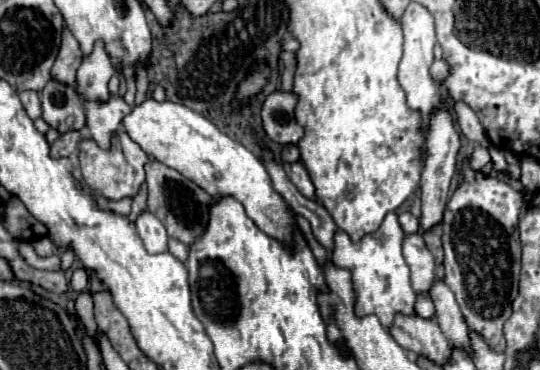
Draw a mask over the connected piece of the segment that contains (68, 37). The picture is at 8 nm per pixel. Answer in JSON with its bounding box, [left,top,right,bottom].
[52,25,82,85]

